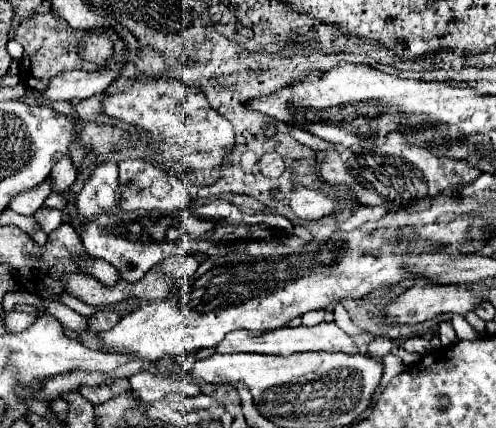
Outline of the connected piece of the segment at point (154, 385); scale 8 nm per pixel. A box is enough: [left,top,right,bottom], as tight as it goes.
[129,372,201,404]

